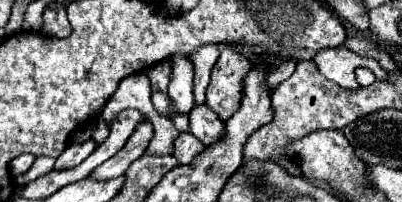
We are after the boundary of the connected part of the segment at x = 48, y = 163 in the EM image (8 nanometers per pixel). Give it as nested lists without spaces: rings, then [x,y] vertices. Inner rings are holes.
[[[40,156],[40,158],[36,158],[34,164],[32,164],[32,168],[30,168],[28,172],[24,172],[22,176],[16,178],[16,184],[18,184],[18,186],[24,186],[26,182],[32,182],[32,180],[44,176],[46,172],[50,172],[50,170],[54,168],[54,162],[56,162],[56,160],[54,160],[54,158],[48,158],[48,156]]]

